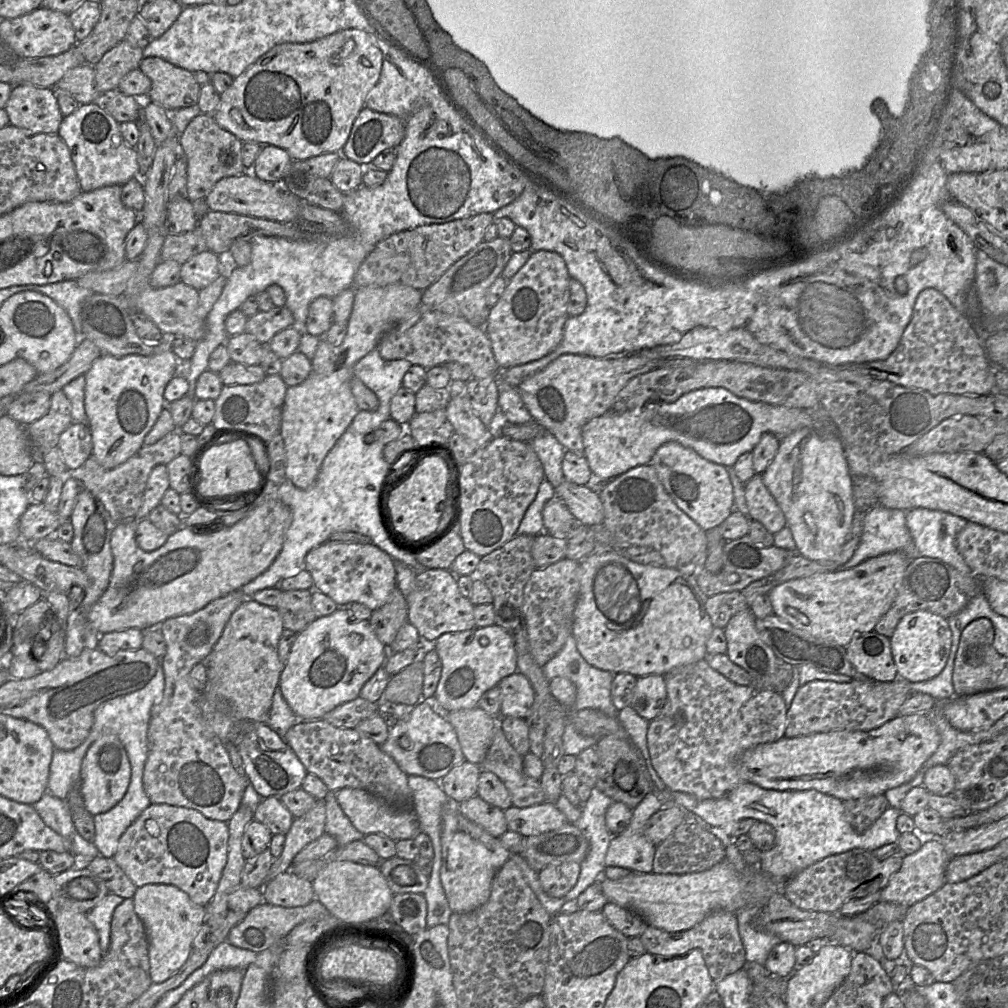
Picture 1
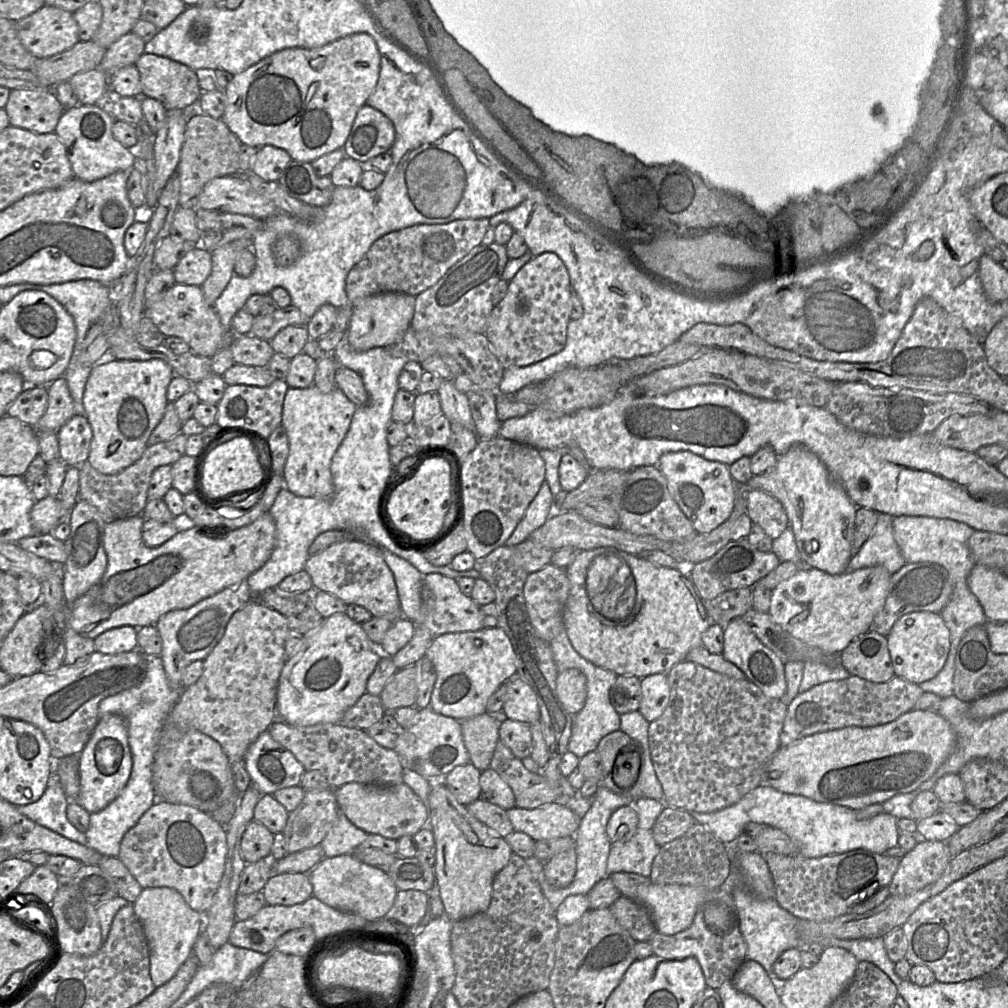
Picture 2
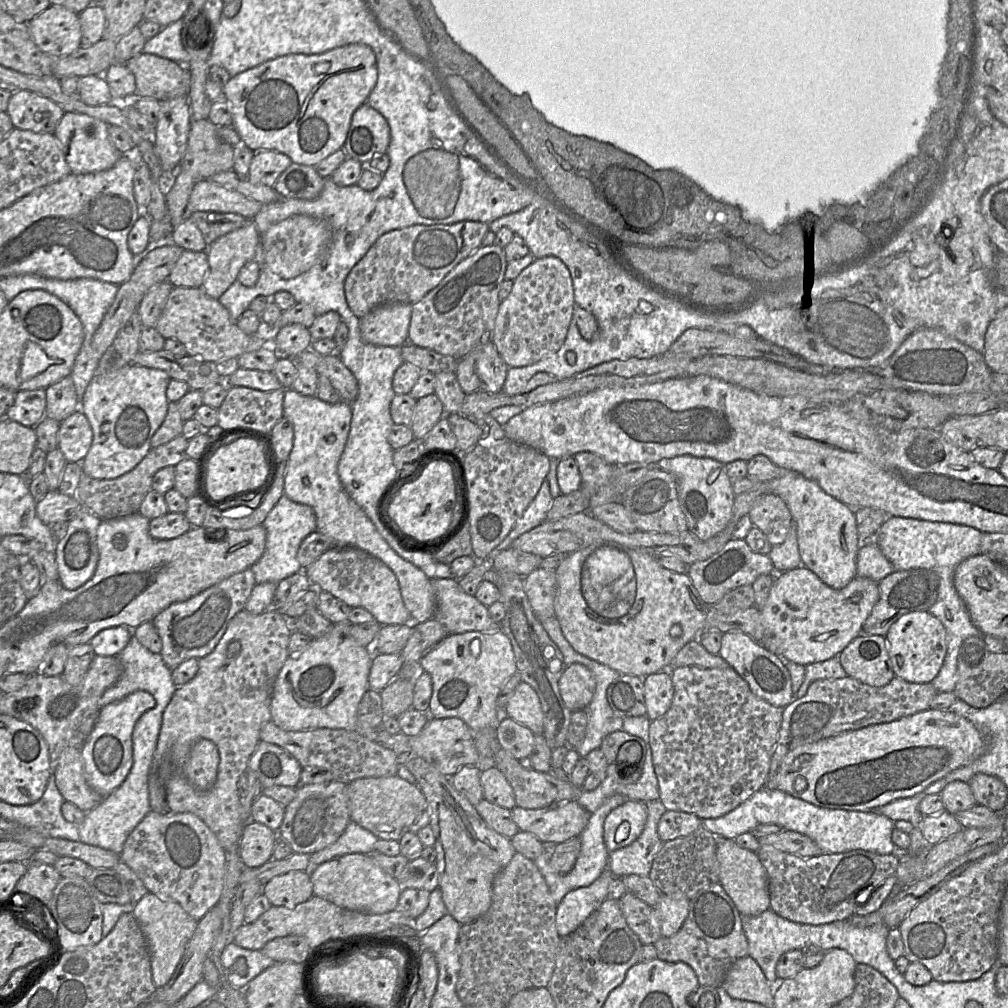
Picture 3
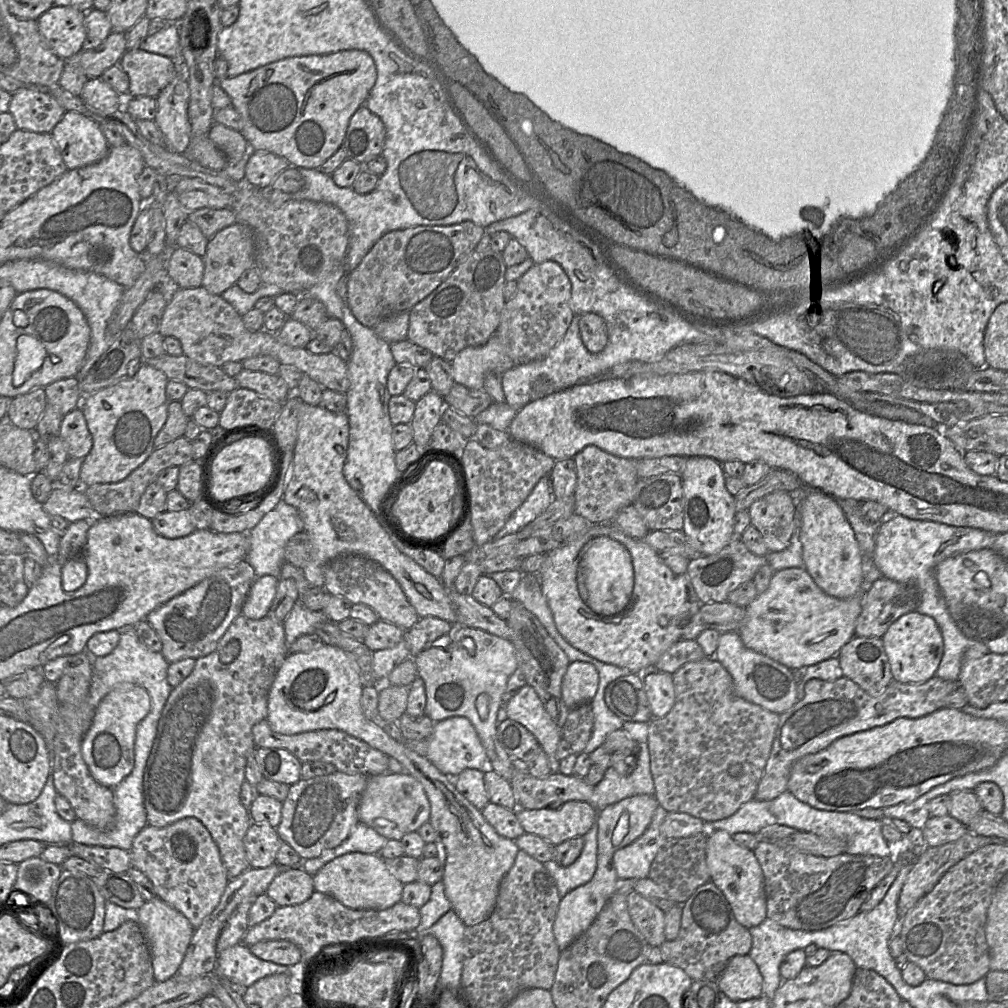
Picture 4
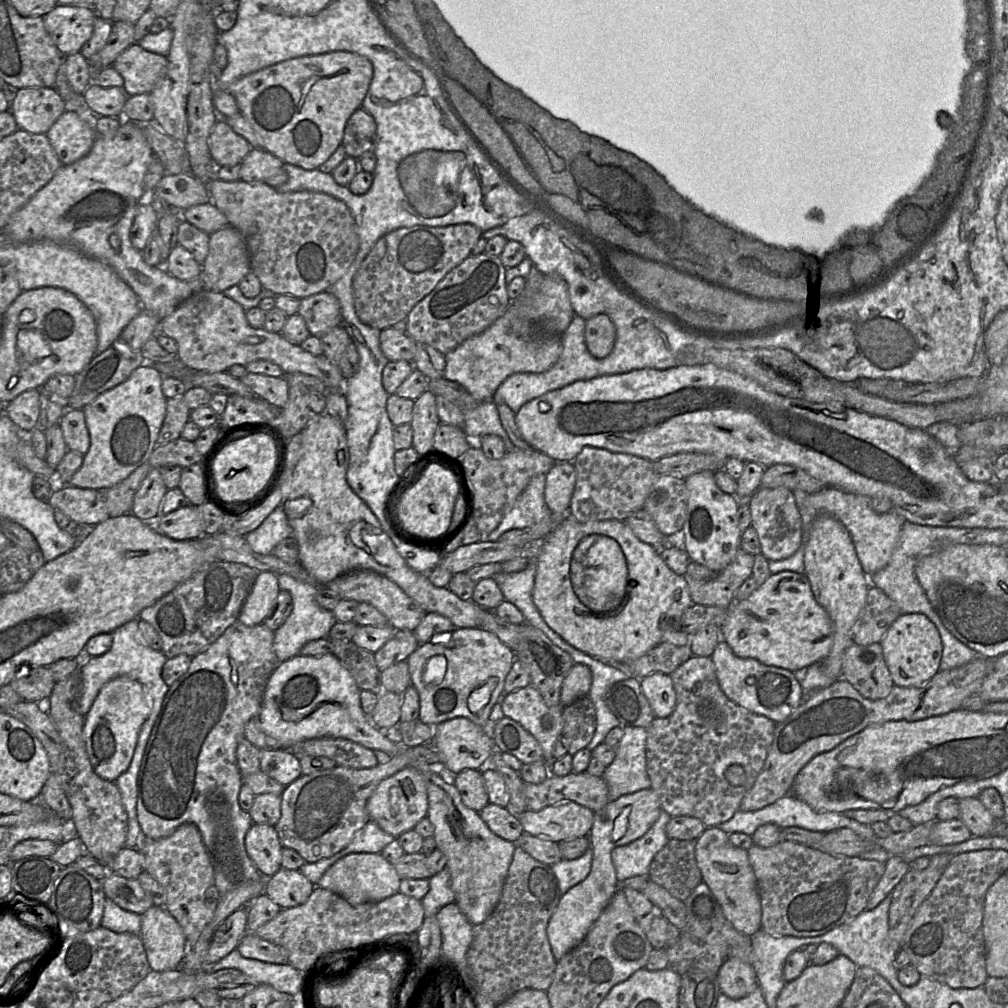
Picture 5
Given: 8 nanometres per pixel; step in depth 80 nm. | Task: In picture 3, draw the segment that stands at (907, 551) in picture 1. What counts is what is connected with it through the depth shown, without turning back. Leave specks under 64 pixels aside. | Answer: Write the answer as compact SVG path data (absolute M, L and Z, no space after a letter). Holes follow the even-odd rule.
M872 540L861 544L856 557L857 576L879 582L895 569Z

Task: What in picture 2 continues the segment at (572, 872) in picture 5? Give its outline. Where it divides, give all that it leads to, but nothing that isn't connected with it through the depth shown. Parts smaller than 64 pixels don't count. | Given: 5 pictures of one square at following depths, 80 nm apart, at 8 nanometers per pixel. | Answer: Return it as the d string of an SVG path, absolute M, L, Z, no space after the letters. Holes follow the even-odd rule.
M599 785L591 800L591 806L587 813L580 819L578 830L574 835L576 849L576 872L574 879L569 886L560 889L552 887L548 884L544 876L543 866L545 862L538 860L534 856L532 858L525 859L529 869L539 882L544 896L547 898L554 911L557 910L566 897L577 894L586 895L596 883L608 877L607 858L610 852L611 842L606 833L607 822L611 814L616 809L622 806L634 804L631 799L619 793L613 792L602 785Z

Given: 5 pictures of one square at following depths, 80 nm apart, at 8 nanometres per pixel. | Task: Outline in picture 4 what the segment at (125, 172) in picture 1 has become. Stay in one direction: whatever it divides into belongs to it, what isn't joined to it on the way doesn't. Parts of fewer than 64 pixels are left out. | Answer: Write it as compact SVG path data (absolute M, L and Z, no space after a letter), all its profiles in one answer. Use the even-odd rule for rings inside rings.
M66 111L50 134L69 170L101 161L111 148L100 124L75 111Z

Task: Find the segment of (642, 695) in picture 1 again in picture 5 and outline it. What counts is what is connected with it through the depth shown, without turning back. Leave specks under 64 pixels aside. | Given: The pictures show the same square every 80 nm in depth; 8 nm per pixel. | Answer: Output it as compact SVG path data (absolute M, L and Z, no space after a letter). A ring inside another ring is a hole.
M651 673L640 679L641 689L646 696L654 715L666 718L676 707L676 692L672 678L664 673Z

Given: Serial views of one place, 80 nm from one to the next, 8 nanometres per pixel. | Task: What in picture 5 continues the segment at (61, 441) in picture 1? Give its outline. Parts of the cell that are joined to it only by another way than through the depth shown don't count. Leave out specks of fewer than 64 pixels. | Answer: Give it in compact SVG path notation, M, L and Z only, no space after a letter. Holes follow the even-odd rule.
M67 409L59 425L68 449L84 456L90 448L91 439L83 409Z

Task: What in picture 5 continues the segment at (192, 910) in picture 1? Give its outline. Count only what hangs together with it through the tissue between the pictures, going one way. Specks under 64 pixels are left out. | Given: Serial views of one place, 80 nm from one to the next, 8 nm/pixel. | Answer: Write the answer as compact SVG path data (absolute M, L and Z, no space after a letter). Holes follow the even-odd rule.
M153 905L141 915L140 936L151 970L180 968L188 942L179 923L164 907Z

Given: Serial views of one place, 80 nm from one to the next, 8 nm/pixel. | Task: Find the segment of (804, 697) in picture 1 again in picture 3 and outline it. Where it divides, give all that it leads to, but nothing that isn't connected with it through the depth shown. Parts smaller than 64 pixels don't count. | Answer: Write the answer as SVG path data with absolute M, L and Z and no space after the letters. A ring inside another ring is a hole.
M846 676L835 680L816 680L807 693L783 708L781 726L771 757L765 787L775 789L777 774L785 756L793 749L837 734L874 724L889 723L905 716L926 711L937 694L932 683L910 683L899 677L883 687L873 687Z

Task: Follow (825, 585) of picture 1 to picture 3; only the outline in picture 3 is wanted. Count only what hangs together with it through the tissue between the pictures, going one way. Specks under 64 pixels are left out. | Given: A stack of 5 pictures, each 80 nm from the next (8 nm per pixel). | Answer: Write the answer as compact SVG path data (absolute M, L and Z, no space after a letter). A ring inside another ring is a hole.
M804 566L776 573L767 602L760 608L761 616L771 631L771 636L761 645L784 661L804 666L838 657L850 642L862 634L862 627L880 597L878 583L859 576L844 588L833 589Z

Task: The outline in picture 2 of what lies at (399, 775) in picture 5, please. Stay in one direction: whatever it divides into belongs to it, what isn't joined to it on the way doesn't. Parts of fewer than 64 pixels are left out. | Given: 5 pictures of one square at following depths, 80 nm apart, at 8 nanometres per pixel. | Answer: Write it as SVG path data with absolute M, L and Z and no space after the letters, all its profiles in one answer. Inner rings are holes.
M349 782L335 788L334 795L340 812L368 834L398 840L402 836L414 836L429 823L427 804L403 782L387 786Z

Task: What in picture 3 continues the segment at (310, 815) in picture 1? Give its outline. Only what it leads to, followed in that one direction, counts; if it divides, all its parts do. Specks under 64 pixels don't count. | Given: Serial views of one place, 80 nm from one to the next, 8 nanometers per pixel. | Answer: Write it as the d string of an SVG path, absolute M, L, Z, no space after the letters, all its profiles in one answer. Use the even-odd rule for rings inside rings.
M338 781L297 787L295 798L285 807L278 835L291 846L293 853L313 854L333 844L351 821L347 784Z

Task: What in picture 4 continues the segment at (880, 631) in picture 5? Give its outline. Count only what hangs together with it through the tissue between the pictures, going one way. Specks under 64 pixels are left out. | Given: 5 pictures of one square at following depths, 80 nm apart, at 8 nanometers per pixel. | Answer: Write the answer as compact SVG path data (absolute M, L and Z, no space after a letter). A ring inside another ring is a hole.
M878 578L862 592L862 609L856 621L855 636L882 637L900 616L916 611L919 603L920 590L916 585Z

